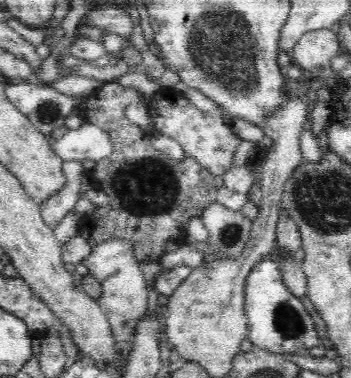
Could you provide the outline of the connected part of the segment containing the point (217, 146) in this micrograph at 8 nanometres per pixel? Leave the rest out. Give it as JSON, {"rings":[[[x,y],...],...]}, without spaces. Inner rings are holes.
{"rings":[[[162,87],[145,103],[153,117],[153,127],[162,135],[177,141],[185,155],[192,156],[212,176],[224,176],[232,168],[232,156],[241,139],[232,132],[232,123],[216,113],[204,113],[201,108],[184,98],[174,87]]]}

